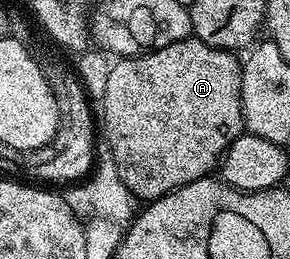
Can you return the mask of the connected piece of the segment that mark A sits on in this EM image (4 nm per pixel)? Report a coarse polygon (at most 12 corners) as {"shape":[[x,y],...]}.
{"shape":[[190,37],[109,68],[105,135],[152,201],[243,133],[241,63]]}

